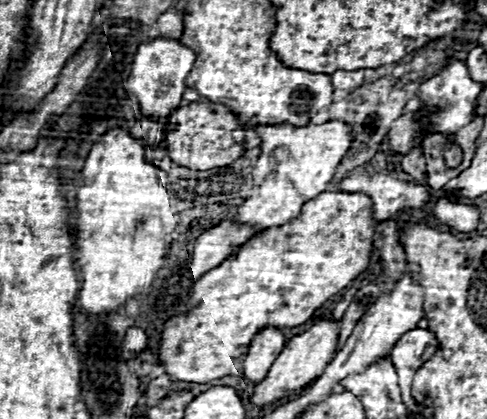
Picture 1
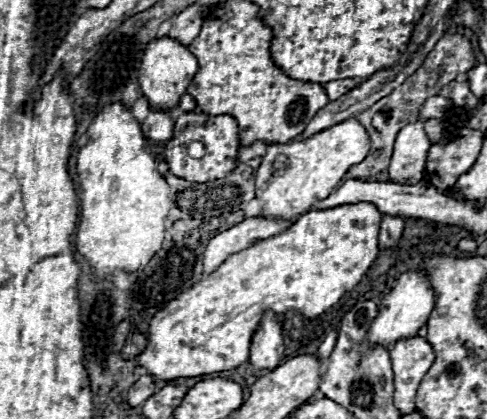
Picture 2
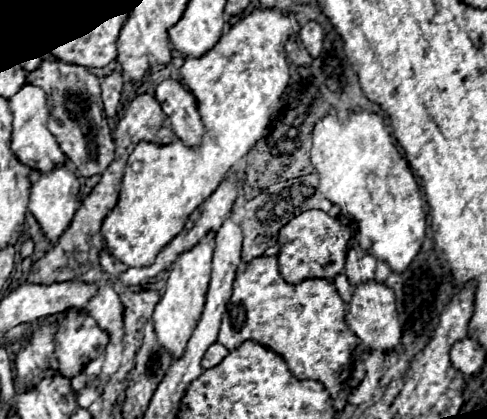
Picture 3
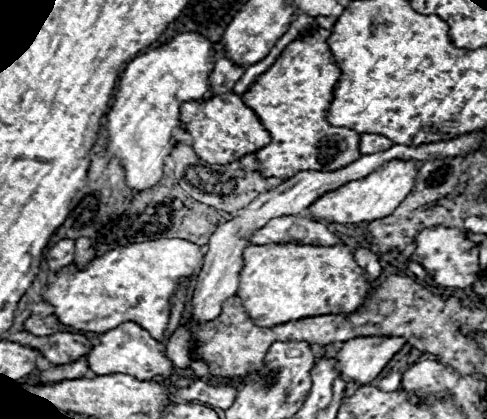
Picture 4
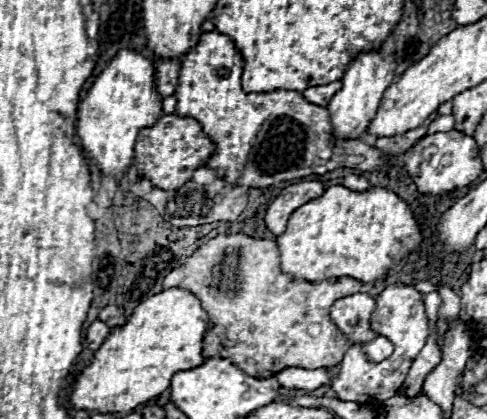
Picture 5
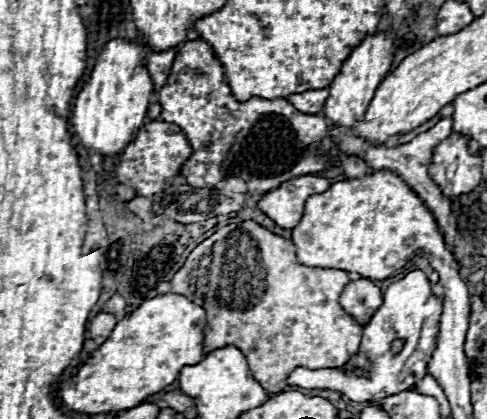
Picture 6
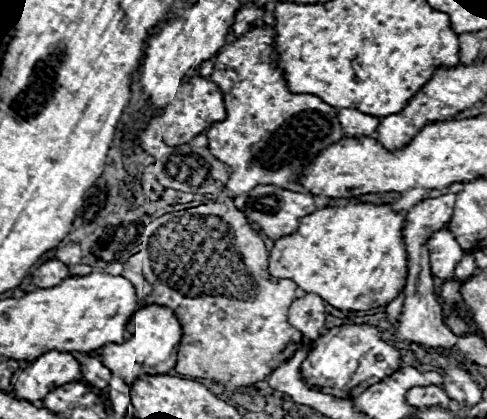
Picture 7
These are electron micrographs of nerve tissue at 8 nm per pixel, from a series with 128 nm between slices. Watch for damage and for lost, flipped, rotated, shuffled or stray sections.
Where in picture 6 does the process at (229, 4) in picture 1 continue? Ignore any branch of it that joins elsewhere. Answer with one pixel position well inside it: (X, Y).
(247, 148)

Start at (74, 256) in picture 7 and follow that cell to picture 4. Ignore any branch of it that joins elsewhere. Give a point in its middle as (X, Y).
(84, 254)

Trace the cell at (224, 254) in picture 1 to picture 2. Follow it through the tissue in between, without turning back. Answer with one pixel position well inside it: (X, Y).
(253, 231)

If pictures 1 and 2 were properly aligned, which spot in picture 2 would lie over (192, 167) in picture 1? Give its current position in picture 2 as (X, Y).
(196, 176)

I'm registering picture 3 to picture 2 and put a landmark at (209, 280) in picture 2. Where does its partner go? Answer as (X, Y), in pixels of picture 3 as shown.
(246, 131)

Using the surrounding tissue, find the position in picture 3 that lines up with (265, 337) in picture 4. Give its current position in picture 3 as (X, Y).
(129, 150)

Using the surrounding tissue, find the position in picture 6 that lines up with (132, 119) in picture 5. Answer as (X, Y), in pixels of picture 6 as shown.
(122, 124)

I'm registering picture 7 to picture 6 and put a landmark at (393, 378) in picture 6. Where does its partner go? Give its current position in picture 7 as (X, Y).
(306, 411)

